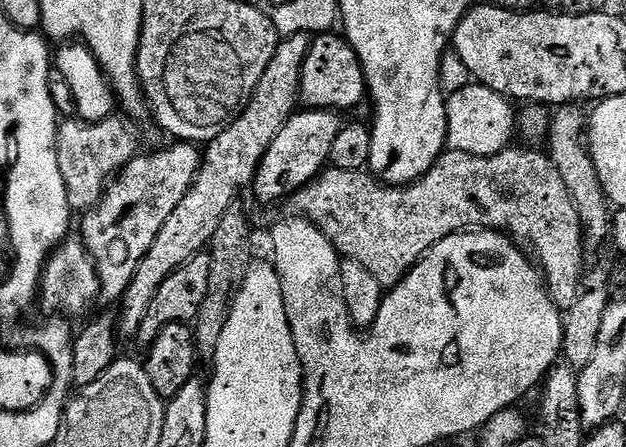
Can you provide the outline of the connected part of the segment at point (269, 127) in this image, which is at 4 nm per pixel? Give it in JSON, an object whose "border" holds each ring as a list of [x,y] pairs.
{"border":[[[306,32],[283,37],[274,50],[274,58],[270,58],[270,66],[266,66],[266,74],[258,78],[258,86],[250,102],[240,111],[240,117],[226,126],[222,134],[207,141],[200,157],[200,169],[190,190],[186,190],[182,202],[174,206],[174,214],[170,214],[162,230],[158,230],[154,246],[150,246],[138,262],[138,270],[134,270],[134,278],[130,278],[130,286],[126,286],[119,301],[118,332],[121,337],[135,337],[138,326],[142,326],[142,318],[146,318],[146,310],[150,310],[150,302],[154,302],[154,294],[158,294],[158,286],[162,286],[162,282],[166,282],[178,266],[207,249],[230,202],[241,195],[240,188],[247,189],[256,179],[262,158],[266,150],[270,150],[270,142],[278,138],[278,130],[282,130],[282,126],[286,126],[288,119],[297,111],[302,66],[312,41],[313,37]]]}

